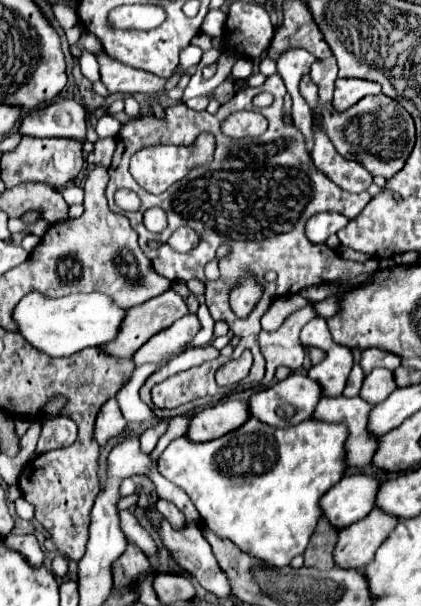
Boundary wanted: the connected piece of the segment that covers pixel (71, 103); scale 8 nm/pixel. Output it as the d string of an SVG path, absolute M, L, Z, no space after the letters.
M63 100L37 108L25 114L21 120L21 134L37 138L73 138L83 144L84 152L90 153L94 144L85 138L85 108L75 100Z

